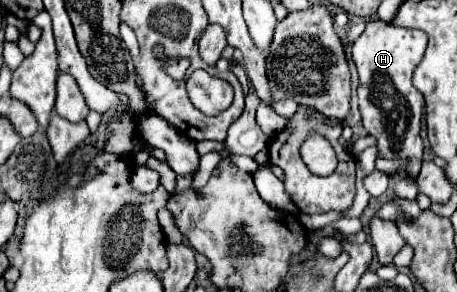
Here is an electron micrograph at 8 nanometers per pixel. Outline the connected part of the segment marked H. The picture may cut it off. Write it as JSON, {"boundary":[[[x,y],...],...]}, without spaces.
{"boundary":[[[369,21],[365,31],[355,39],[351,47],[351,59],[357,65],[359,71],[359,109],[363,115],[363,127],[367,133],[371,133],[377,139],[377,151],[379,157],[395,159],[395,157],[407,157],[411,163],[407,165],[409,175],[417,175],[421,169],[421,117],[423,117],[423,95],[413,87],[411,75],[417,63],[423,59],[423,51],[427,47],[427,35],[417,29],[399,29],[383,21]]]}

